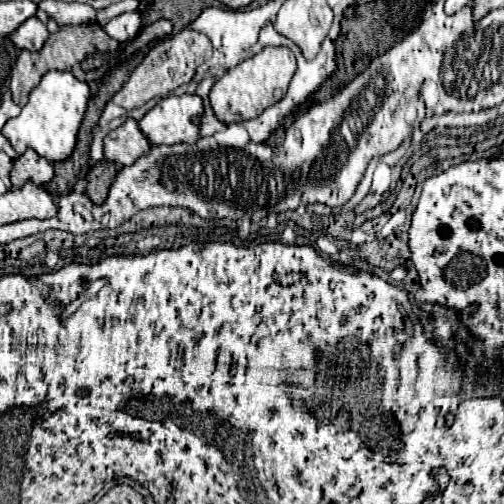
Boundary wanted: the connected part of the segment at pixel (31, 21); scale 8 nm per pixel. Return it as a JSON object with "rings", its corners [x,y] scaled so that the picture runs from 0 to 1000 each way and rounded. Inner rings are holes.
{"rings":[[[62,32],[26,67],[18,67],[18,75],[22,75],[22,83],[34,95],[50,95],[50,99],[73,103],[73,99],[81,99],[81,91],[97,75],[97,60],[77,36]]]}

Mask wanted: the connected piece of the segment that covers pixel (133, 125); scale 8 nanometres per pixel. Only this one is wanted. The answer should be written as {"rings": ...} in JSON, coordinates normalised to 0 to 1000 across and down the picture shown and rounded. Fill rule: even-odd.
{"rings":[[[252,234],[236,254],[220,258],[204,274],[204,306],[212,317],[232,321],[240,329],[260,329],[276,310],[292,306],[300,286],[280,266],[272,242]]]}

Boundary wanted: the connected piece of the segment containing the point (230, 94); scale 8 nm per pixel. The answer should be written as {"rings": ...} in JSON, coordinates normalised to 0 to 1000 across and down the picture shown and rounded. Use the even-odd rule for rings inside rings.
{"rings":[[[526,91],[514,107],[506,107],[494,119],[482,119],[466,135],[454,135],[419,175],[415,202],[419,214],[442,246],[458,242],[482,242],[510,234],[530,210],[554,202],[565,190],[565,179],[585,147],[585,111],[573,95],[542,95]]]}

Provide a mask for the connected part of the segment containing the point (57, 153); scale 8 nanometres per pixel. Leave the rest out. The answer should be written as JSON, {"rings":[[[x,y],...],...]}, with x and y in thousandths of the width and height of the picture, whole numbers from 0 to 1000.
{"rings":[[[93,143],[58,187],[58,202],[46,210],[42,226],[14,238],[6,270],[22,282],[34,306],[46,306],[50,294],[65,294],[97,321],[129,317],[145,302],[177,190],[177,171],[153,159],[141,143]]]}

